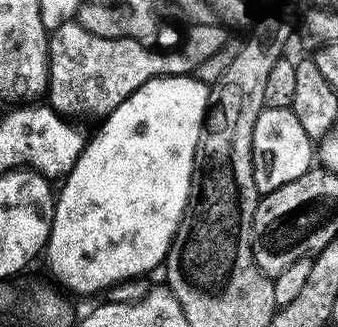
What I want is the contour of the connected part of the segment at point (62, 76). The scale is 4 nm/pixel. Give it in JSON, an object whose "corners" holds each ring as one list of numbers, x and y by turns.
{"corners":[[76,20,65,22,57,30,48,35,49,39,49,84,47,87,47,102,58,114,62,116,74,116,73,114,85,114,90,110,93,114,108,116,123,100,127,100,143,84,147,84,152,78,172,78,169,70,177,70,181,66,181,52,160,54,152,50,152,45,137,42,134,38,122,36,119,38,104,38,103,36,91,36,87,28,80,26]]}

